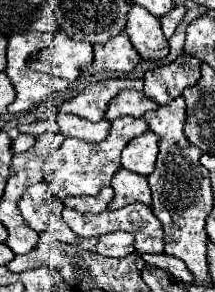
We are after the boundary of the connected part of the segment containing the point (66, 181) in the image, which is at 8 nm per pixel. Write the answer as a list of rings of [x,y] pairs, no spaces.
[[[121,117],[111,123],[109,135],[101,143],[85,143],[79,139],[65,139],[61,149],[57,149],[53,155],[45,159],[43,165],[43,177],[49,189],[53,191],[55,197],[61,201],[71,195],[95,195],[103,185],[111,185],[111,179],[115,171],[121,167],[121,151],[123,147],[137,135],[145,133],[149,127],[147,123],[139,117]]]

